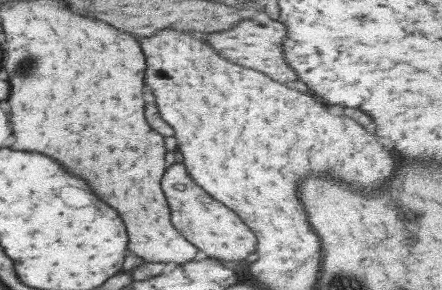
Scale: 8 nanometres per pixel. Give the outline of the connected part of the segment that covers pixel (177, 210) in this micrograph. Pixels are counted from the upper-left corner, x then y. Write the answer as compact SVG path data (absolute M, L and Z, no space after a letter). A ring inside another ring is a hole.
M175 163L167 169L163 177L163 191L171 207L171 221L189 239L198 250L207 258L218 259L220 262L238 261L245 259L255 251L255 235L249 231L249 227L229 209L216 199L205 195L197 183L187 175L183 163Z

